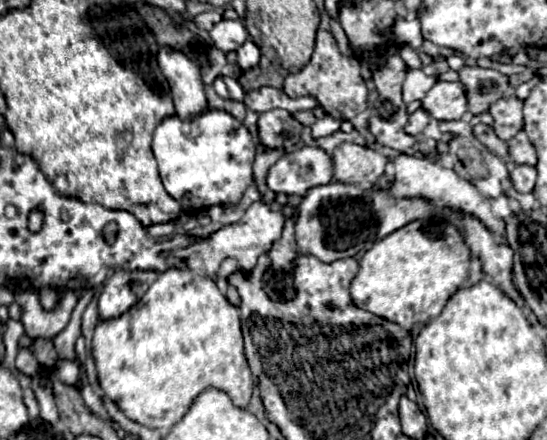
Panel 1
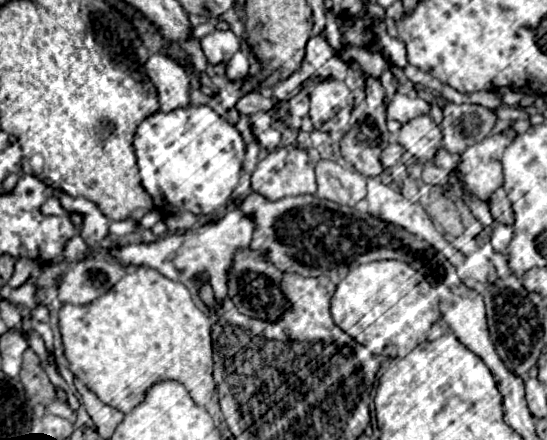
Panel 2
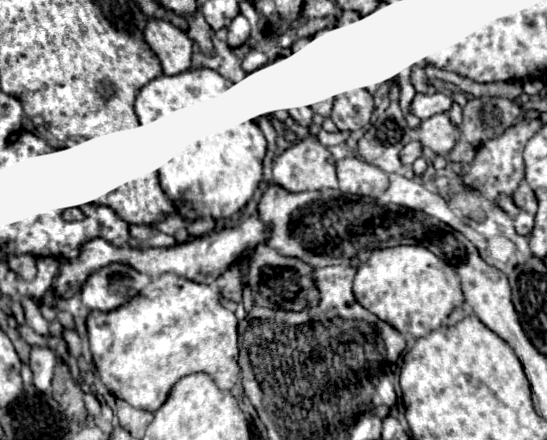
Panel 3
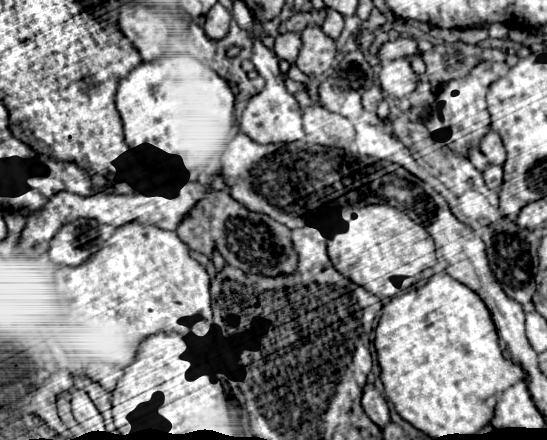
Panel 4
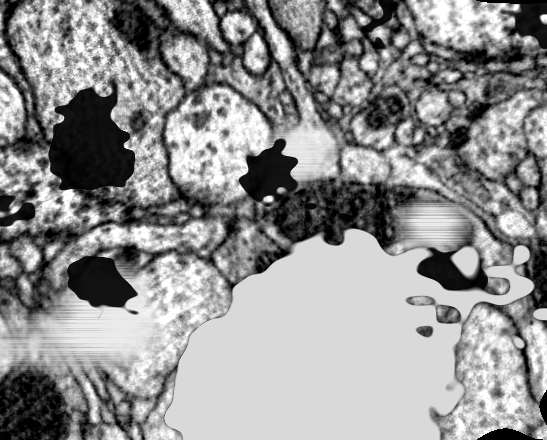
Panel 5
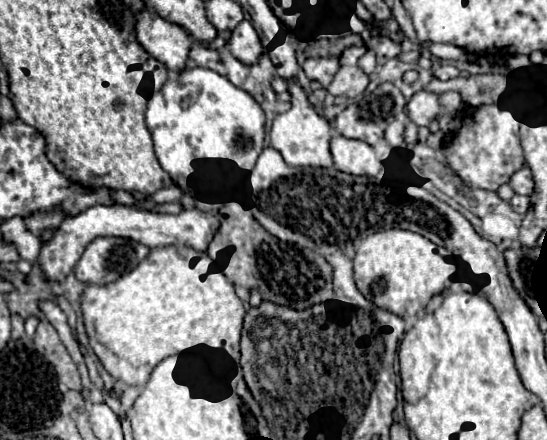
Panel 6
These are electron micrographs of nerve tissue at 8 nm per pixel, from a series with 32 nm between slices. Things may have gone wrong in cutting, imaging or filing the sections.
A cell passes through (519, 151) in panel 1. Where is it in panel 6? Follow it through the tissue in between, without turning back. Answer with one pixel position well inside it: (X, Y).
(521, 181)

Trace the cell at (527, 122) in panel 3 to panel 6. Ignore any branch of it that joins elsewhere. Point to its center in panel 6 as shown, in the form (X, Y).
(484, 152)

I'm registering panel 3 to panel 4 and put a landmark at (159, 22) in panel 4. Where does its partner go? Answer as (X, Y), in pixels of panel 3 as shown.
(182, 36)

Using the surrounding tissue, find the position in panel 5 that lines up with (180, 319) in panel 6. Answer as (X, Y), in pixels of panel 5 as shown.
(185, 323)

